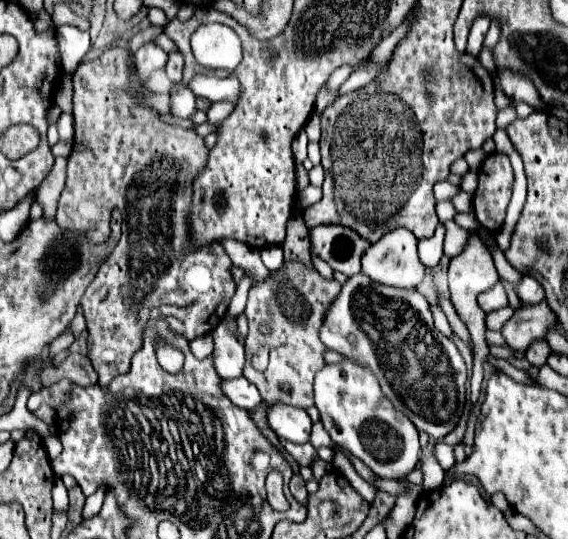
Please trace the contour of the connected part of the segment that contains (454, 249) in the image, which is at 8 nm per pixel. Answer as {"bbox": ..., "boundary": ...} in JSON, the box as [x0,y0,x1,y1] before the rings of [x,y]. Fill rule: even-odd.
{"bbox":[443,220,469,258],"boundary":[[[453,220],[445,222],[443,226],[445,226],[445,254],[449,258],[455,258],[463,250],[469,232],[463,230],[463,228],[459,228]]]}

